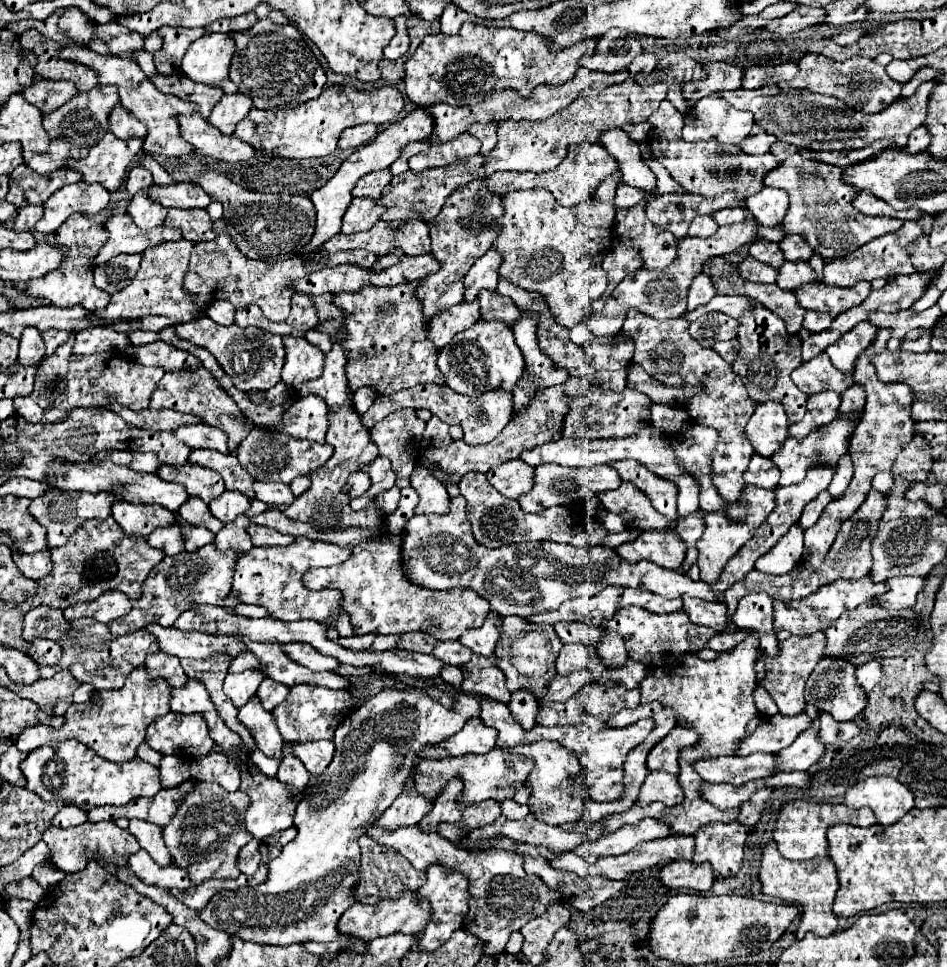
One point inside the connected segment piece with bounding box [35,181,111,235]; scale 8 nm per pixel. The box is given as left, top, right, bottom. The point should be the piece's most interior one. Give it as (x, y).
(89, 199)

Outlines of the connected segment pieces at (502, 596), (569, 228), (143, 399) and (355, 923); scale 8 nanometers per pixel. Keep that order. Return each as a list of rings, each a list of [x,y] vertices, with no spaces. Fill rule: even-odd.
[[[451,497],[449,513],[417,515],[405,525],[403,555],[409,557],[409,575],[413,583],[429,589],[473,589],[489,601],[491,611],[499,615],[529,617],[559,607],[567,599],[593,595],[605,587],[631,587],[653,591],[665,599],[683,595],[703,601],[723,601],[723,593],[715,595],[709,583],[691,581],[679,571],[657,567],[649,561],[635,565],[625,563],[609,547],[573,547],[563,543],[517,543],[499,549],[481,547],[469,531],[465,515],[465,499]]]
[[[545,189],[513,191],[501,197],[503,215],[489,225],[499,225],[493,249],[503,257],[499,275],[529,291],[539,291],[559,325],[573,329],[589,311],[589,303],[599,299],[607,287],[601,269],[603,257],[611,251],[615,207],[611,203],[581,203],[577,207],[559,205]]]
[[[71,335],[65,345],[57,347],[57,351],[51,357],[45,357],[45,361],[37,367],[33,393],[27,397],[17,397],[13,401],[15,411],[25,417],[27,423],[57,423],[77,407],[103,409],[111,403],[121,403],[133,411],[149,407],[149,395],[153,393],[157,381],[165,375],[163,369],[139,365],[135,359],[125,355],[123,359],[111,353],[73,355],[73,339],[75,337]]]
[[[405,891],[401,899],[383,899],[383,903],[377,905],[363,905],[355,903],[345,911],[339,919],[337,931],[349,939],[361,939],[371,941],[377,937],[393,935],[393,933],[405,933],[405,935],[419,935],[425,929],[425,923],[429,921],[429,907],[425,903],[417,903],[417,895],[413,891]]]

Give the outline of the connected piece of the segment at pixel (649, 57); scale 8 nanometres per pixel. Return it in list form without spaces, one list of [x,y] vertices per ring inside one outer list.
[[[643,51],[639,57],[635,57],[635,61],[627,67],[627,73],[631,77],[635,77],[637,73],[643,73],[643,75],[649,75],[655,67],[657,67],[657,53],[647,53]]]

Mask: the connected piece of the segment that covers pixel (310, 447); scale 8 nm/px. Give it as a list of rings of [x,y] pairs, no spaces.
[[[253,429],[245,441],[237,447],[235,451],[241,467],[245,467],[245,471],[249,475],[253,475],[257,481],[283,481],[283,483],[291,483],[295,477],[299,475],[311,475],[313,471],[317,471],[317,467],[321,467],[331,455],[333,455],[333,447],[323,443],[313,443],[313,441],[301,441],[301,439],[293,439],[291,435],[279,433],[279,431],[265,431],[265,429]]]

